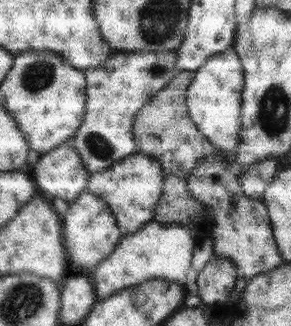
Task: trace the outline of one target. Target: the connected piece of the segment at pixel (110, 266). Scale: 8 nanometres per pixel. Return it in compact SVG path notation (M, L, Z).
M153 218L133 234L123 235L107 258L88 276L92 282L97 300L107 298L115 290L139 284L143 281L161 279L183 286L190 268L191 250L195 246L191 232L177 223L158 223Z

